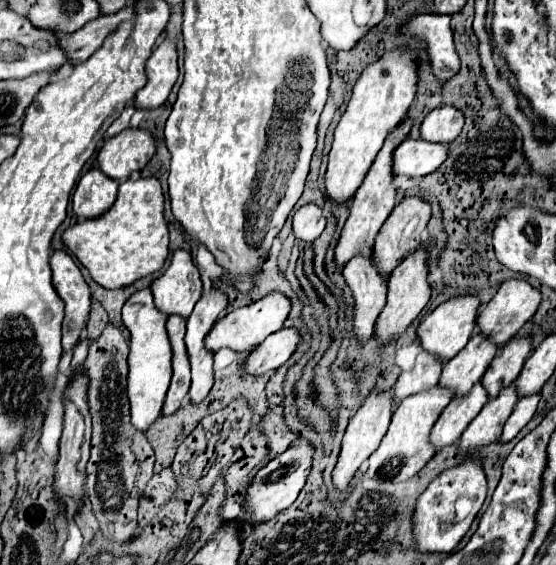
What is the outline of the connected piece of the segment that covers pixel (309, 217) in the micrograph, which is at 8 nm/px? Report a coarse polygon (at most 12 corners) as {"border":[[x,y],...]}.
{"border":[[318,205],[294,213],[294,235],[316,241],[326,227]]}

